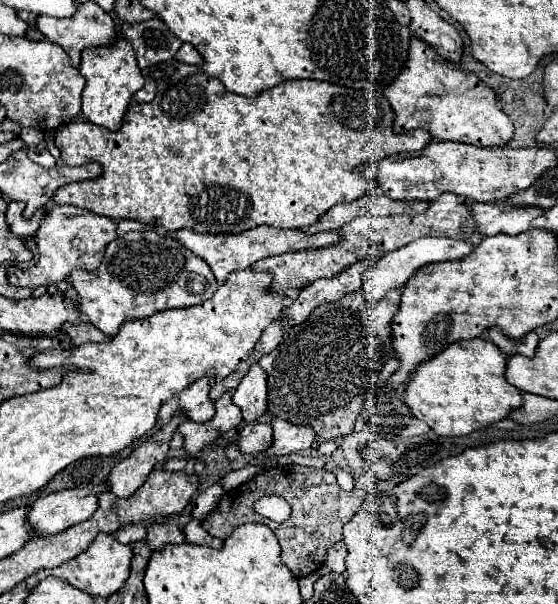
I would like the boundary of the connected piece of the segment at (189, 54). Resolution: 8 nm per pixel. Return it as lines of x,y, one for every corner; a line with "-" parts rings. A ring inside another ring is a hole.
183,43
181,49
177,51
175,59
177,59
177,61
183,61
183,63
191,63
191,65
201,65
201,63
203,63
201,55
197,53
197,49
195,49
191,43

